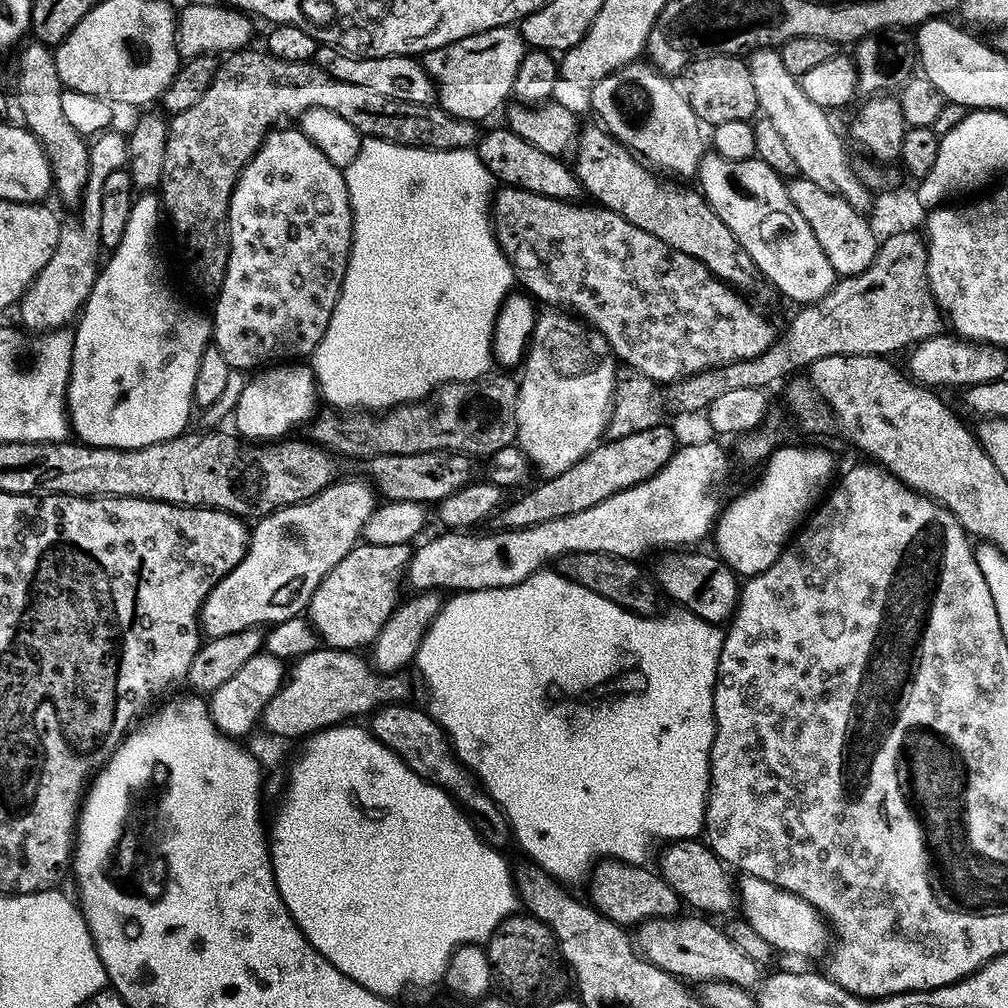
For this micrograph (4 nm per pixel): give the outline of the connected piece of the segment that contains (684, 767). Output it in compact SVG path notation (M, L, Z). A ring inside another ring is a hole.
M541 570L536 572L526 582L518 586L509 588L491 588L480 592L461 592L451 597L453 600L445 599L443 601L440 613L434 618L434 622L428 627L428 633L425 634L424 640L420 644L420 649L416 651L414 668L420 671L420 676L424 679L424 684L428 687L428 704L426 710L433 716L441 728L443 728L448 739L452 742L452 750L457 758L462 761L472 775L480 781L485 792L491 796L494 803L504 810L504 817L508 819L511 835L514 837L514 844L525 852L527 859L544 872L549 872L555 880L563 882L565 885L573 886L584 875L587 877L593 871L597 862L603 862L609 858L613 860L623 860L625 864L643 865L644 860L652 852L656 840L659 842L671 842L673 840L695 840L705 831L704 812L708 808L708 767L710 766L710 750L714 742L716 733L716 721L712 719L714 710L714 690L716 689L716 671L718 670L718 658L722 650L724 641L724 632L721 625L711 624L702 618L698 618L693 612L675 610L668 612L665 616L653 614L651 616L635 616L632 612L627 612L625 608L619 608L614 602L570 582L564 576L560 576L554 570Z

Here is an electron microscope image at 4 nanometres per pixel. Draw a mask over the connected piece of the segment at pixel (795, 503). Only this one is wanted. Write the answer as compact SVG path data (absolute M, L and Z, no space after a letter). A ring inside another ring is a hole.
M777 447L776 451L768 457L763 468L764 473L753 488L746 489L741 496L736 496L729 504L727 501L723 505L714 529L716 548L720 551L717 552L719 559L725 560L741 578L757 576L759 572L769 568L778 559L782 546L789 543L790 537L801 527L805 517L817 507L818 501L829 491L834 480L832 456L820 448Z

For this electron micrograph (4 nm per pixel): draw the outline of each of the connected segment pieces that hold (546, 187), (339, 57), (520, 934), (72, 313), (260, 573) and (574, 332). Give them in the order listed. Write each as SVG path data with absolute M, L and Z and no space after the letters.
M507 126L492 128L485 131L480 139L476 141L474 150L490 170L493 181L504 186L515 186L522 190L530 190L534 194L542 194L546 198L558 198L559 200L579 201L585 195L584 187L580 179L576 177L575 171L568 168L563 159L559 156L551 156L540 150L518 134L511 131Z
M322 44L316 49L314 63L336 80L354 82L354 86L366 86L377 94L386 94L386 98L391 100L431 104L437 99L435 83L425 70L423 63L414 56L383 56L382 58L349 56L347 52L342 52L339 48Z
M531 914L520 915L507 916L486 942L492 975L498 981L499 987L501 984L505 988L503 991L509 997L528 996L535 988L542 987L552 968L552 959L555 961L558 956L556 939L550 926Z
M117 130L101 132L91 141L90 174L80 198L76 220L63 225L58 238L58 246L54 246L54 254L50 254L50 262L42 266L42 270L32 280L32 285L25 290L18 301L20 320L36 334L43 334L49 329L71 325L77 319L92 293L92 287L98 275L96 255L102 252L98 222L102 211L102 186L106 178L114 174L114 170L125 167L128 162L128 142L125 133Z
M337 479L311 500L277 508L255 521L242 562L218 581L200 607L200 626L205 637L281 624L307 609L322 578L356 547L366 522L378 507L371 483L359 479Z
M552 306L537 315L536 324L532 327L526 355L522 361L524 373L519 373L518 376L520 389L516 399L516 444L528 456L529 465L535 471L537 468L541 472L539 474L541 477L557 476L566 470L570 470L570 466L574 466L574 462L581 460L591 448L595 448L597 444L605 439L608 430L608 419L612 417L612 397L616 394L617 367L618 361L615 354L610 350L610 342L606 342L606 338L602 338L602 334L598 334L595 328L589 328L583 320L577 318L571 311Z

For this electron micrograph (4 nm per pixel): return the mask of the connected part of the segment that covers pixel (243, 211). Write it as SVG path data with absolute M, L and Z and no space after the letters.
M277 126L269 132L262 146L254 154L252 161L244 167L238 182L234 186L234 194L230 198L228 211L228 229L230 230L230 258L226 278L222 282L220 291L215 297L216 313L211 313L211 339L214 346L226 358L226 362L233 369L260 370L265 366L275 366L281 362L296 362L301 358L311 357L317 346L322 342L326 330L330 326L330 318L334 314L334 306L340 297L340 291L346 278L348 259L352 253L352 203L348 187L344 181L344 173L306 134L296 126Z

